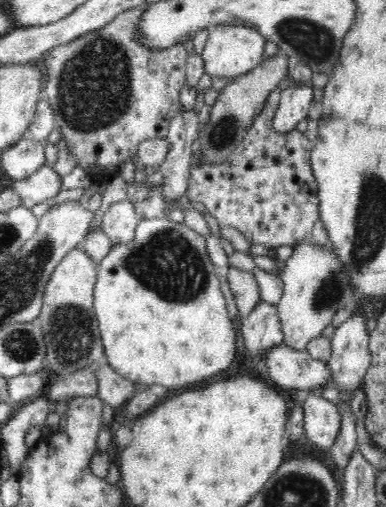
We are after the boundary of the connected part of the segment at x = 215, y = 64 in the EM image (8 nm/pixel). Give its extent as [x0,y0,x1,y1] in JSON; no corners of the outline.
[201,25,265,80]

